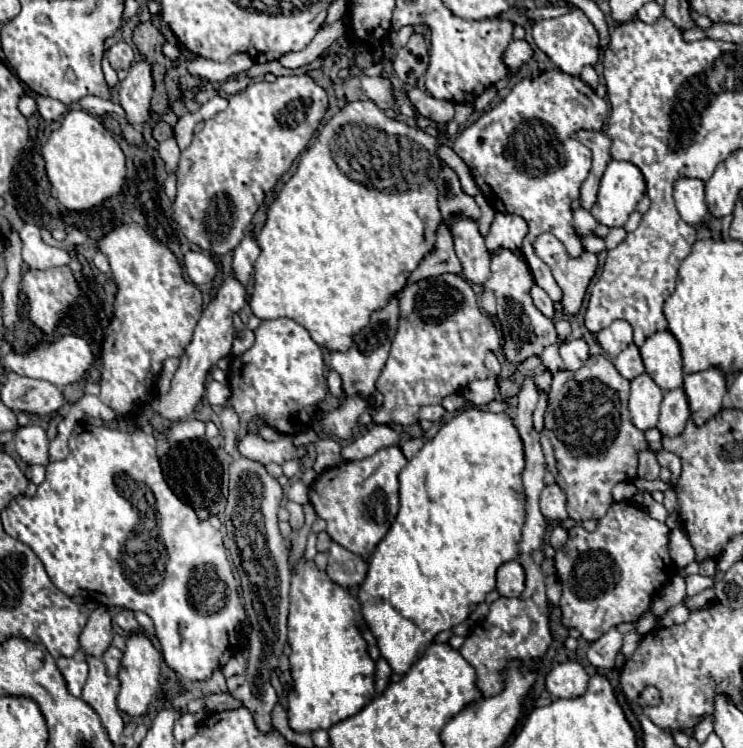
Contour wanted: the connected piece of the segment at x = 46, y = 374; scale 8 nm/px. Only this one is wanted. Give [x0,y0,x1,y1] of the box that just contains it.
[2,335,94,387]

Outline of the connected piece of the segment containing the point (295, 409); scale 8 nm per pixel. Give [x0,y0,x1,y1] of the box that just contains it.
[226,319,326,437]

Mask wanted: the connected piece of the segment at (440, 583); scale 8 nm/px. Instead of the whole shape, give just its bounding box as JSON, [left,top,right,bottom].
[358,405,526,675]

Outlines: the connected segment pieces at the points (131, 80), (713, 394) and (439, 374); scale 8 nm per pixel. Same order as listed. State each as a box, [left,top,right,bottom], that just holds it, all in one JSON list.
[[118,59,152,125],[684,367,726,425],[372,275,500,425]]

